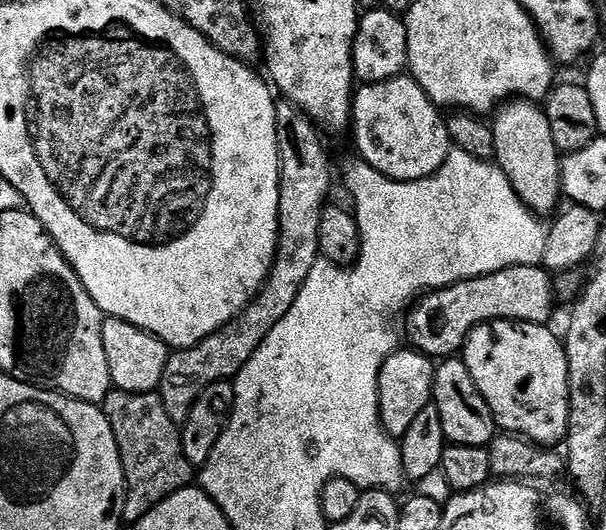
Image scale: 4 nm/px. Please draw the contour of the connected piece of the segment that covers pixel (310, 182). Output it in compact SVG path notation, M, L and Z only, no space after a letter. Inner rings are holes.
M280 101L276 104L276 132L278 133L278 153L280 154L280 196L278 197L278 221L280 222L280 240L276 246L276 260L268 274L268 280L260 286L260 291L249 301L242 313L235 315L226 326L206 337L198 345L176 349L169 354L166 369L158 394L170 421L184 424L190 417L194 401L211 383L235 380L238 372L254 357L258 345L290 313L298 289L306 281L310 269L314 269L317 259L321 258L318 245L318 221L322 209L329 202L328 190L334 183L334 163L328 160L328 151L324 148L325 136L303 111L293 103Z

